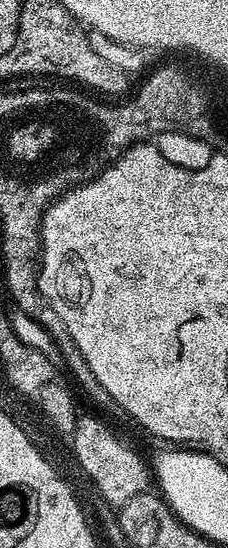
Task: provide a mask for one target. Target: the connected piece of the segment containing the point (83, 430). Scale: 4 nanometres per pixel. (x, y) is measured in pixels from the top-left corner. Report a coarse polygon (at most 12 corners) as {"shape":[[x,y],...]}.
{"shape":[[94,416],[70,436],[77,467],[112,508],[147,491],[143,460]]}

